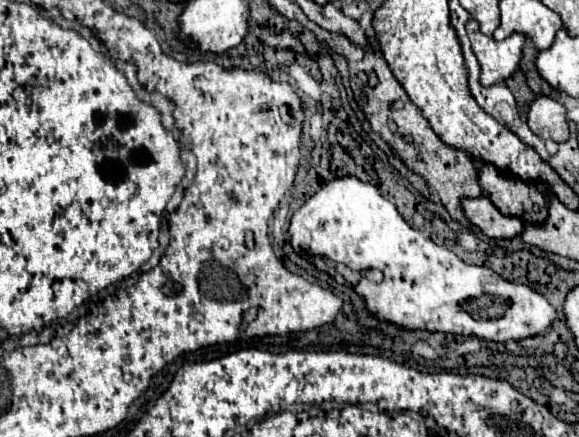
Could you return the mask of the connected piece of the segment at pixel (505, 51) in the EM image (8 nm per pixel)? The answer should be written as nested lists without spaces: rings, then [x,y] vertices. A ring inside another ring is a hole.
[[[470,19],[466,29],[482,69],[480,83],[484,87],[490,87],[508,79],[518,69],[522,47],[524,47],[524,35],[514,33],[504,41],[496,41],[494,37],[488,37],[480,31],[480,25],[476,19]]]

